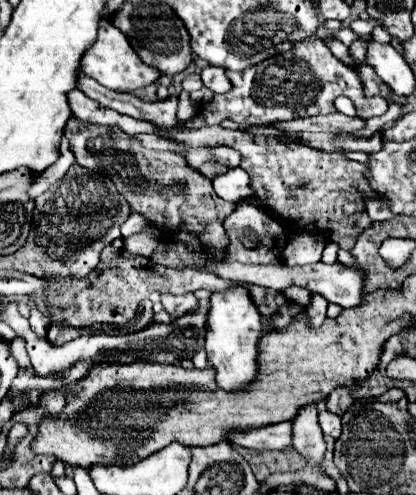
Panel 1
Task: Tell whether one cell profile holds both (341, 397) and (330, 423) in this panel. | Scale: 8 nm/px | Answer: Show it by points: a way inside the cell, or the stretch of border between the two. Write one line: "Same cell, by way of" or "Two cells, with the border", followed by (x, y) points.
Two cells, with the border (324, 406), (329, 413), (332, 412), (332, 414), (337, 414), (341, 417)

